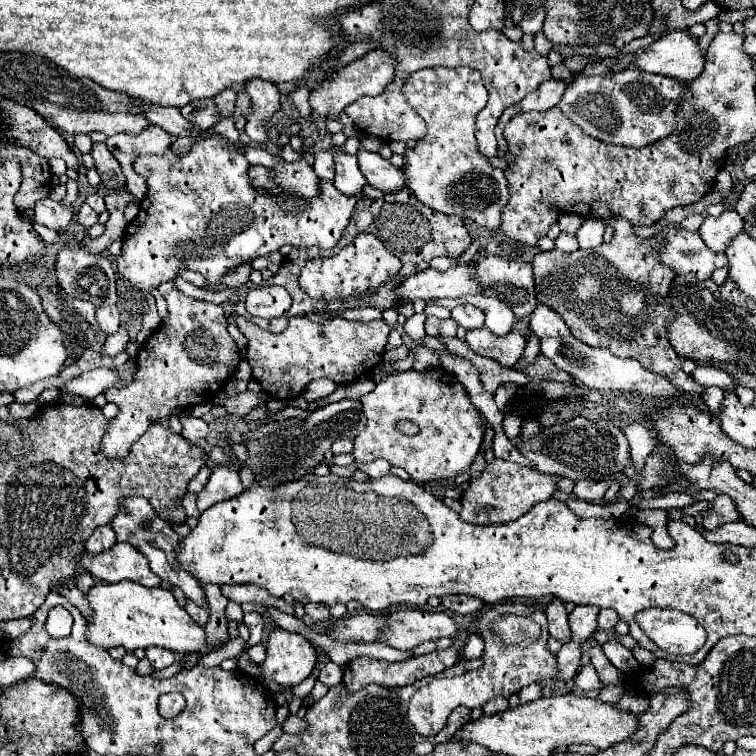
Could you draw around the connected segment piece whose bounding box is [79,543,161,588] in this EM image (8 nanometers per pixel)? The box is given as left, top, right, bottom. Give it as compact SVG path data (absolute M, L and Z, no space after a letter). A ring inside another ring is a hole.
M115 543L109 551L99 553L99 555L87 555L87 553L85 553L85 555L79 559L79 563L81 563L85 569L89 569L89 573L91 573L93 577L97 577L97 579L101 579L101 581L105 581L105 583L119 583L119 581L129 579L129 581L141 583L141 585L145 585L145 587L148 588L160 586L161 579L149 569L147 559L145 559L135 547L131 547L129 543Z

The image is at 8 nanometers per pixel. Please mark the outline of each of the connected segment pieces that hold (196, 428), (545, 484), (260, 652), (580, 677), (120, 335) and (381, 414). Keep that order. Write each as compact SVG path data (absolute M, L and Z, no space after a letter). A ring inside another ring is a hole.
M189 417L189 419L183 419L183 437L195 445L199 445L209 433L209 425L203 421L203 419L195 419L195 417Z
M495 459L491 465L487 465L483 469L481 477L477 477L475 481L469 483L467 491L461 497L463 509L459 515L463 521L473 523L473 525L509 523L509 521L519 519L521 515L525 515L533 505L551 499L557 489L559 487L557 487L555 475L545 475L527 465Z
M261 641L253 647L247 647L247 657L249 657L249 661L253 661L257 665L263 663L263 659L265 659L265 641Z
M589 663L589 665L583 665L581 667L583 671L579 671L577 675L575 675L575 685L579 687L579 689L587 689L587 691L591 691L591 689L601 689L601 681L599 681L599 677L597 677L597 673L595 673L595 667Z
M119 329L115 335L109 335L107 341L105 341L105 347L103 347L103 353L109 355L109 357L115 357L119 355L125 345L129 343L129 337L127 337L127 331L125 329Z
M439 367L425 369L421 373L415 369L409 369L403 373L389 375L387 379L379 381L371 393L361 397L361 405L363 405L361 409L363 409L365 417L367 417L367 427L363 433L359 433L355 437L355 449L353 449L355 461L369 463L369 461L375 461L377 457L383 457L391 465L403 467L415 483L419 483L419 481L427 483L427 481L435 481L435 479L455 477L455 475L463 473L465 469L469 469L469 465L477 457L479 445L481 445L485 429L487 429L481 413L471 405L463 383L453 373L447 373ZM399 421L413 421L415 425L419 425L419 433L415 437L407 437L403 431L399 431L399 427L397 427Z

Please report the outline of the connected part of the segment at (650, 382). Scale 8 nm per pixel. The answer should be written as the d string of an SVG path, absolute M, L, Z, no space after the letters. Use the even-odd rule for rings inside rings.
M567 335L563 339L553 339L553 337L541 339L541 353L547 359L551 359L555 363L555 367L559 367L561 371L567 371L579 385L585 385L589 389L597 389L605 395L619 393L619 391L633 391L633 393L641 393L647 397L673 397L679 391L665 377L643 369L639 361L621 359L607 349L589 347L581 341L577 341L573 335Z

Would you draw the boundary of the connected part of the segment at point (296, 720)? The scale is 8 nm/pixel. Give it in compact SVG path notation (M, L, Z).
M289 715L283 725L285 733L301 733L305 729L307 729L307 719L301 719L299 715Z

